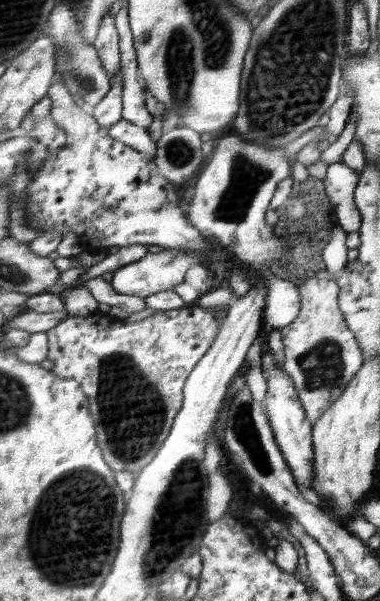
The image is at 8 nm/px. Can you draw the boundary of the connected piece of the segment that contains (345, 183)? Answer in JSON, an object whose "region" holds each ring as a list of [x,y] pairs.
{"region":[[[342,161],[328,165],[323,180],[324,190],[334,206],[338,225],[346,234],[357,232],[362,224],[362,216],[354,203],[354,190],[360,175]]]}

